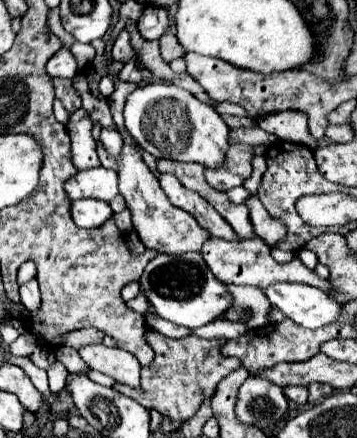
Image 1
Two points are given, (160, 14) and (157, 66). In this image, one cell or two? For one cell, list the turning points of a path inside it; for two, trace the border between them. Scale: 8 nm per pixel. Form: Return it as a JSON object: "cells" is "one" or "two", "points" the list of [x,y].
{"cells":"two","points":[[136,23],[138,27],[138,32],[141,34],[141,37],[143,37],[143,39],[146,39],[147,41],[159,40]]}

